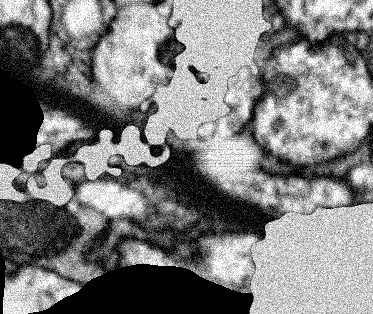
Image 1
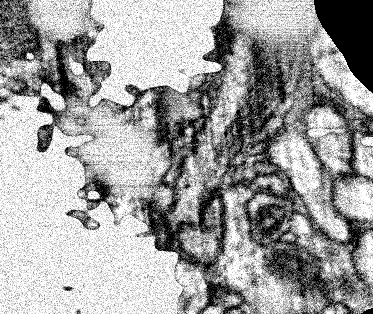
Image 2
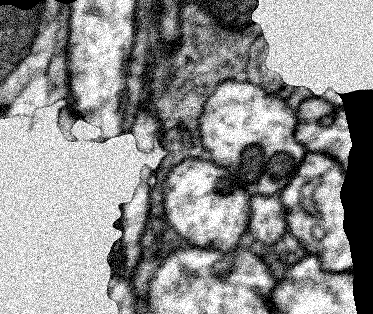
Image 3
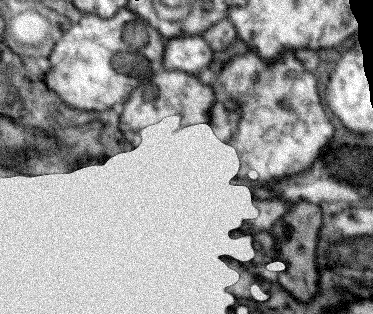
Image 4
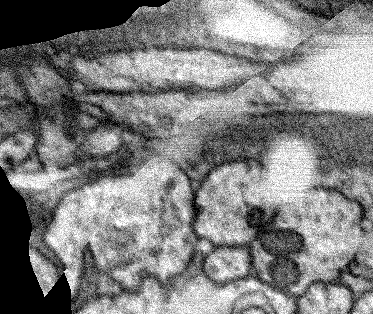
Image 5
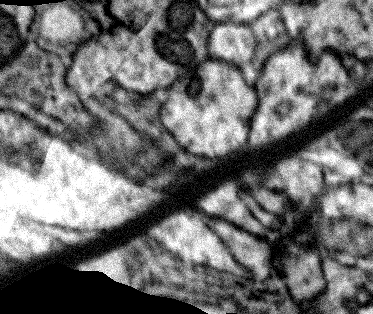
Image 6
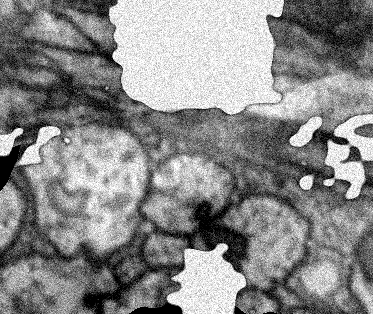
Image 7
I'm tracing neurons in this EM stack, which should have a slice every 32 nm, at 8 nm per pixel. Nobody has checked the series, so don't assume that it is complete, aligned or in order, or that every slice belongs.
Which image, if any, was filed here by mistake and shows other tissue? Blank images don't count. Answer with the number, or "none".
2

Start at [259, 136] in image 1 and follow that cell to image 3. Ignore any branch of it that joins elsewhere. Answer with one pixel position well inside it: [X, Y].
[239, 283]

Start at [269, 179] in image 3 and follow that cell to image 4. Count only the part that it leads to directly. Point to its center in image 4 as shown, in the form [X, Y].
[154, 49]

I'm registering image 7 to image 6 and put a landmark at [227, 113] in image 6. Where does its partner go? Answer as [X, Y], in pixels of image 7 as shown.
[171, 195]

